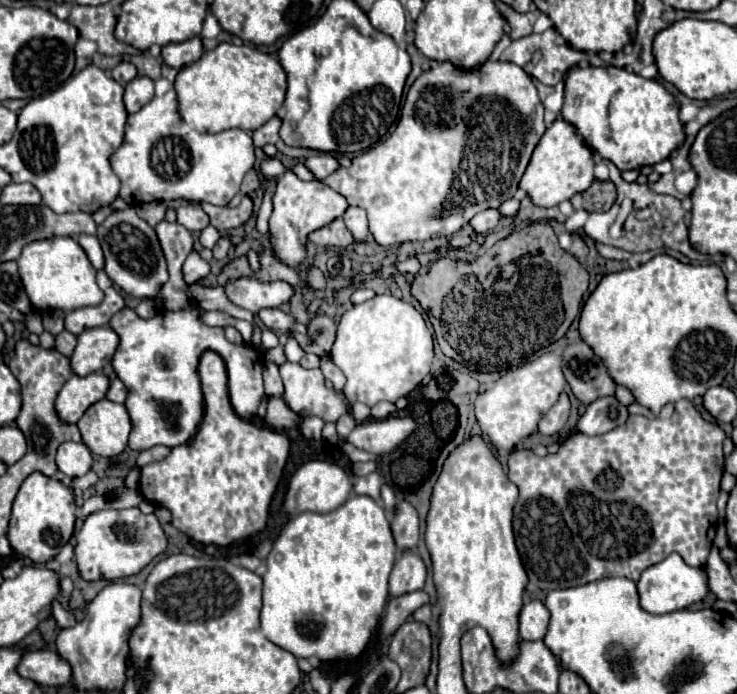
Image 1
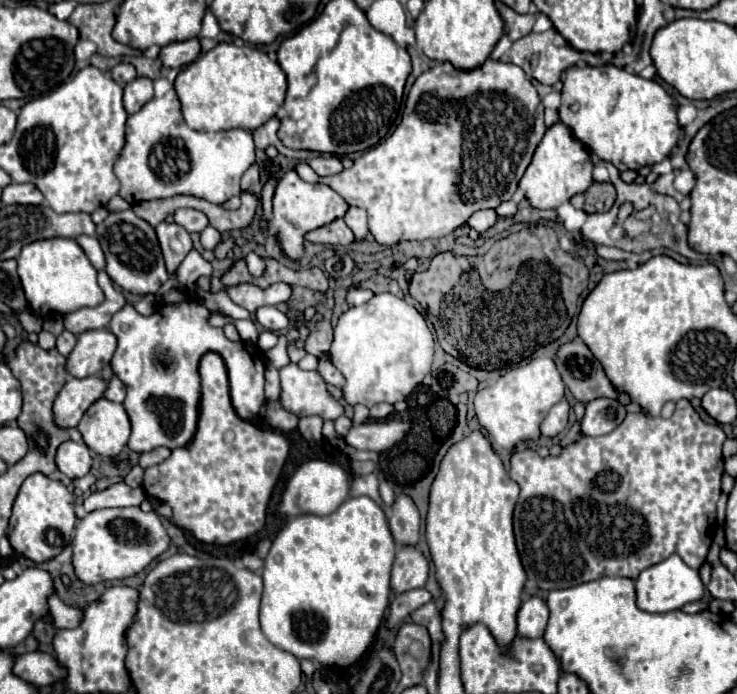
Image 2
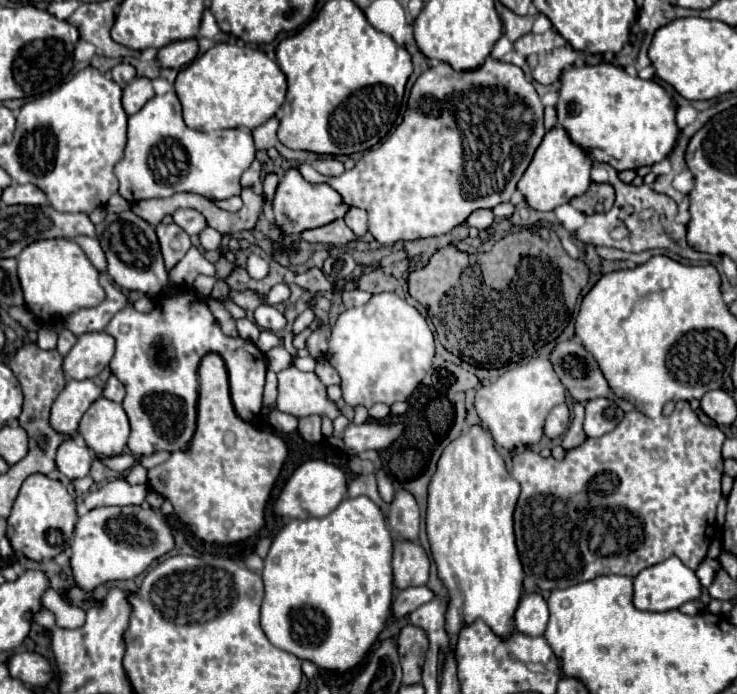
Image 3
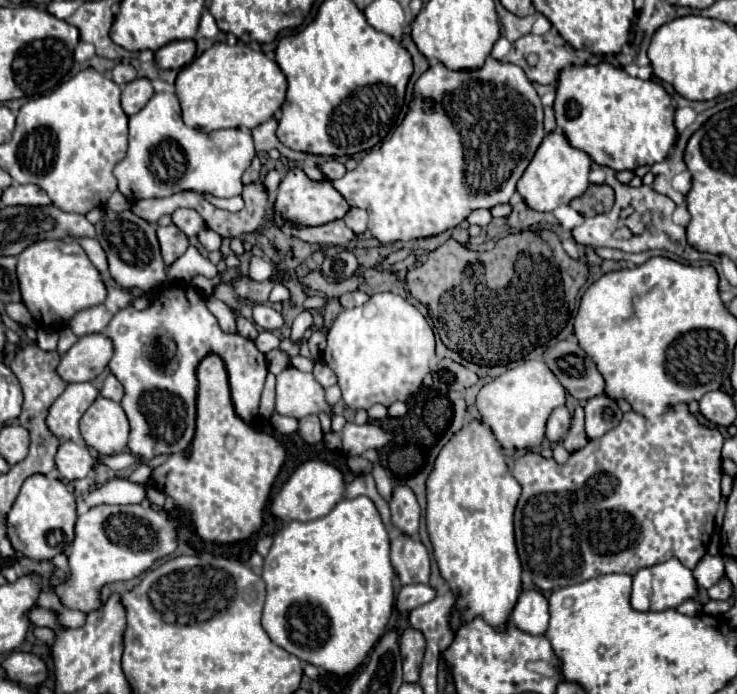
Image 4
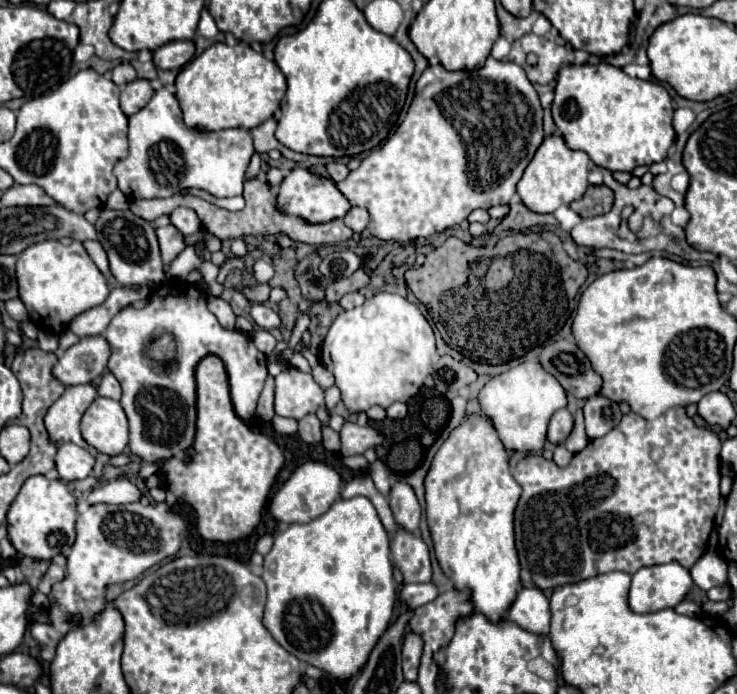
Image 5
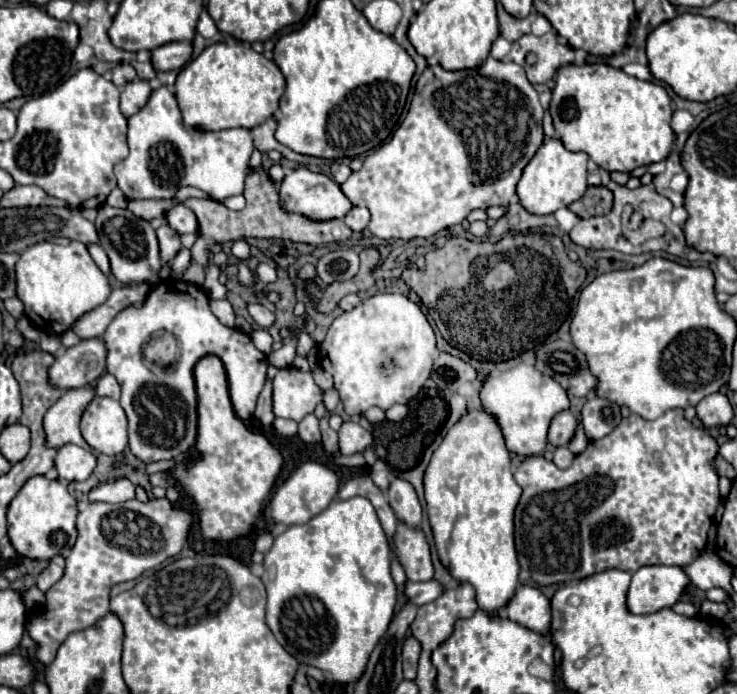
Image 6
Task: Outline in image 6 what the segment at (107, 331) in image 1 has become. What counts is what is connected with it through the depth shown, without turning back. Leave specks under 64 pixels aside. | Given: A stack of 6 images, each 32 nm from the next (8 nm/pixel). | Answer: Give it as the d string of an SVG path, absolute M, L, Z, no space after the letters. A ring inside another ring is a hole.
M100 338L82 340L78 346L66 348L48 368L48 382L58 390L72 390L92 384L104 374L106 348Z

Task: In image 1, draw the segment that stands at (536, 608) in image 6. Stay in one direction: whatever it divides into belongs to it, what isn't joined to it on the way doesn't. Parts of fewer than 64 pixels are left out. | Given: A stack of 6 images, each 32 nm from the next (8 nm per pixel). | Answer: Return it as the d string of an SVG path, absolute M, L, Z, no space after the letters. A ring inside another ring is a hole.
M530 600L520 610L520 638L540 640L546 634L550 612L540 600Z

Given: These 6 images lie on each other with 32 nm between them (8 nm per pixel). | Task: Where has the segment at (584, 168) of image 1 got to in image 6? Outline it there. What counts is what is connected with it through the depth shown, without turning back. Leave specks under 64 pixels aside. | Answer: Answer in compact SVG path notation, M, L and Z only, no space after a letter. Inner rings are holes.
M548 138L538 148L534 158L526 164L522 178L516 186L516 194L520 198L520 204L530 212L538 216L546 216L556 212L558 208L564 208L586 192L586 176L588 176L588 156L584 152L570 152L564 148L564 144L558 138Z

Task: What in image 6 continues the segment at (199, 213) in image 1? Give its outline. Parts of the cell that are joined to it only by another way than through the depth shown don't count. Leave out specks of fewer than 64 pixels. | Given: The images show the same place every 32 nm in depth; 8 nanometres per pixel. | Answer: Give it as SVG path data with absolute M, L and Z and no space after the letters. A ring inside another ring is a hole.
M176 204L170 210L166 210L162 214L168 222L168 226L172 226L178 234L194 234L198 224L196 224L196 216L190 208L186 208L184 204Z

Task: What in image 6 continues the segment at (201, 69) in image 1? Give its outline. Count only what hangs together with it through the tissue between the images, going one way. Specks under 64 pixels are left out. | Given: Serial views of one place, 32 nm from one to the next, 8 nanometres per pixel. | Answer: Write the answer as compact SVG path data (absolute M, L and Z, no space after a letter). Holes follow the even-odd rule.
M212 44L198 58L188 62L176 78L176 98L182 112L184 124L202 130L226 130L226 128L254 128L268 120L278 110L278 100L284 94L284 76L278 66L268 60L264 54L258 54L253 48L236 44Z

